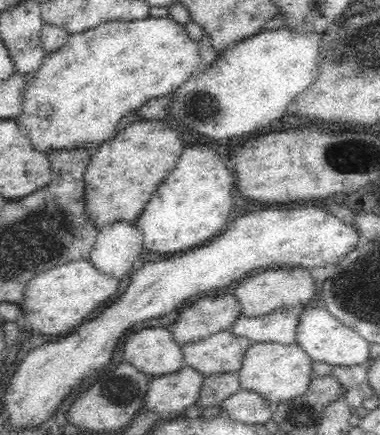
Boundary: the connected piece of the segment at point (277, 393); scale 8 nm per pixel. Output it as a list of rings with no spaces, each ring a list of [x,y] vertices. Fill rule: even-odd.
[[[262,341],[262,343],[253,344],[248,349],[242,368],[239,370],[242,388],[261,391],[273,404],[292,400],[310,387],[315,376],[312,363],[312,357],[302,345],[283,345],[278,341]]]

